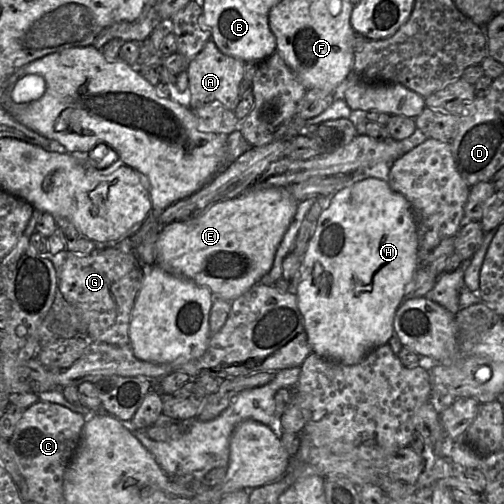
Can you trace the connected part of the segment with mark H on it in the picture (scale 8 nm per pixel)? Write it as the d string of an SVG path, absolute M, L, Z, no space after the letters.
M367 177L337 192L332 197L329 207L321 213L317 220L314 233L302 258L301 276L296 288L298 308L303 316L305 332L313 353L323 359L346 365L355 365L375 348L388 344L389 339L394 335L393 321L395 313L405 300L410 283L417 270L418 250L419 241L411 205L402 194L391 189L387 180Z

